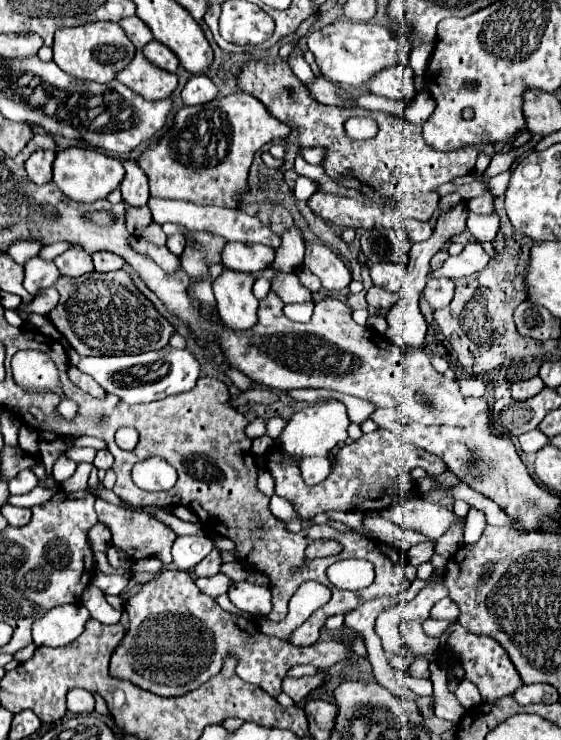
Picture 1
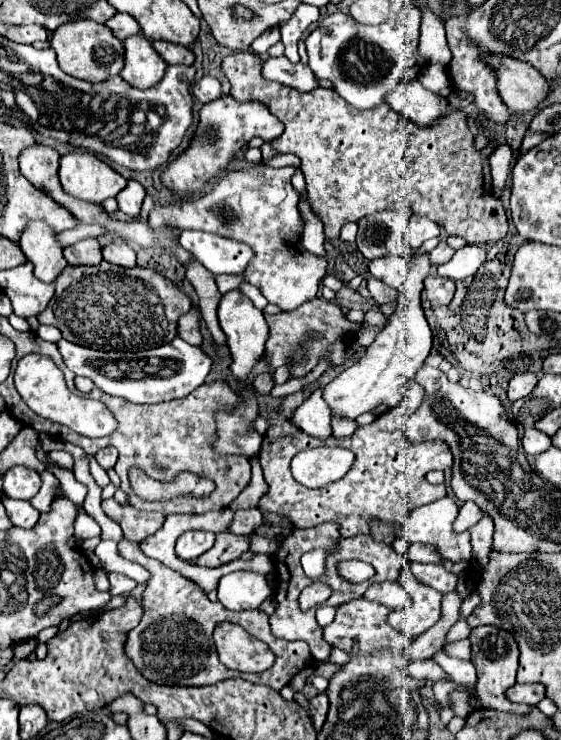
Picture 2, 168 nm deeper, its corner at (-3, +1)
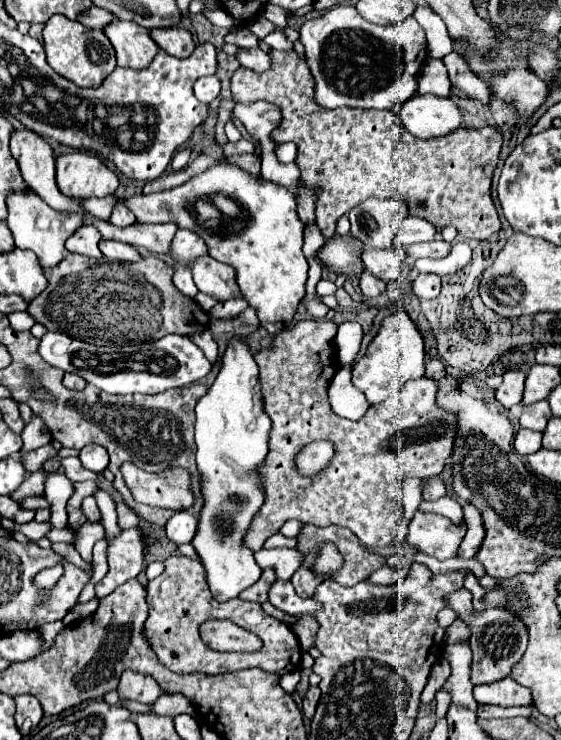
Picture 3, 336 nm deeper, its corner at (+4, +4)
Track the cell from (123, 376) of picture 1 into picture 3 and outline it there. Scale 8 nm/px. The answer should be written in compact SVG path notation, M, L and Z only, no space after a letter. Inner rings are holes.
M46 332L40 340L38 350L48 364L64 372L74 372L82 376L88 384L108 394L160 394L170 388L188 386L204 378L212 368L204 352L188 336L180 334L168 334L152 344L116 348L116 346L86 344L66 334Z

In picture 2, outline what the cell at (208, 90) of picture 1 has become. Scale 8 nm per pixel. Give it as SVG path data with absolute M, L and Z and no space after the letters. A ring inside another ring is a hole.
M201 77L195 85L193 85L193 95L201 101L201 103L211 103L221 95L221 83L215 77Z

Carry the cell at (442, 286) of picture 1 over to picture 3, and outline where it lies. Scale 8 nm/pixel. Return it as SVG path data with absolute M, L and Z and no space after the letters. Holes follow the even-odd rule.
M418 274L412 282L412 290L422 300L434 300L440 294L440 276L438 274Z

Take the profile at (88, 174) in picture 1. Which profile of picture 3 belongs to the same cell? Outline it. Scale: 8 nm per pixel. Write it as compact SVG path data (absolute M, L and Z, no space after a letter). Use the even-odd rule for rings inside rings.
M70 152L56 160L56 182L64 196L110 196L118 188L118 176L90 152Z

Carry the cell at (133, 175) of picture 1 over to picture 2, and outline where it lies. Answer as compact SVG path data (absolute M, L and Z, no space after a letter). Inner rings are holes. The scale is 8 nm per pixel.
M129 179L127 187L125 187L115 199L117 199L117 203L119 203L119 211L123 211L123 213L129 215L129 217L139 217L141 203L143 203L143 199L145 199L145 189L143 189L137 181Z

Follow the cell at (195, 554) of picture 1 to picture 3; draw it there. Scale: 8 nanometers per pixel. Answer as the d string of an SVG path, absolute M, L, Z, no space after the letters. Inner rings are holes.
M176 512L164 526L168 540L172 540L174 544L190 544L196 536L196 530L198 530L198 520L188 512Z

